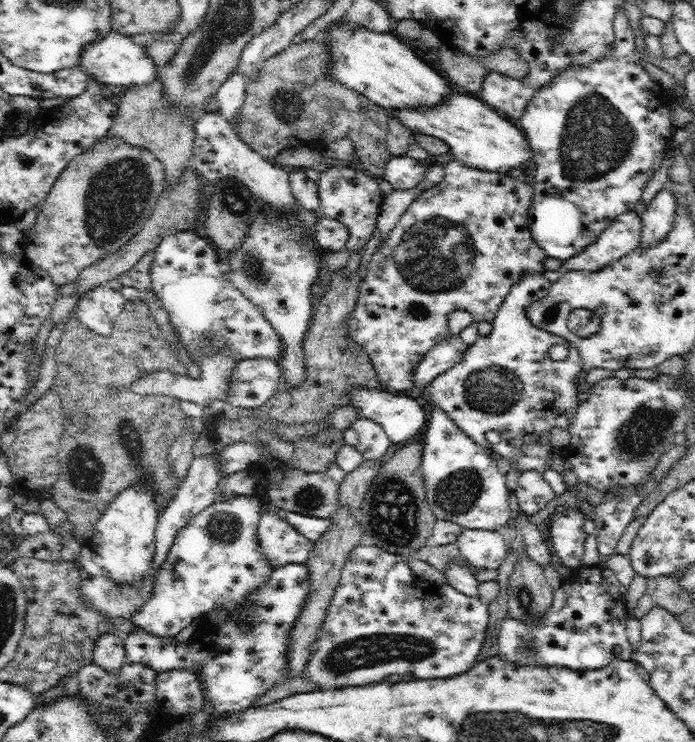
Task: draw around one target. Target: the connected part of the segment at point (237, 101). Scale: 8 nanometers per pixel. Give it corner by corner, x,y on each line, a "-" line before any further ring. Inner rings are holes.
236,68
218,88
217,102
219,115
228,122
239,118
245,102
246,78

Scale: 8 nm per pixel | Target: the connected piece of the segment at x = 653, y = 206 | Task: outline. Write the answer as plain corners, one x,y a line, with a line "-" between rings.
661,189
647,203
645,211
641,214
642,234
640,246
652,248
670,234
676,209
676,196
669,190

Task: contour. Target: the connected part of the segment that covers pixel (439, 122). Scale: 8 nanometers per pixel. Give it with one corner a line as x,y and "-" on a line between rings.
451,93
440,105
428,109
405,109
394,111
389,116
396,117
414,134
426,134
448,144
449,152
468,168
488,172
509,173
514,169
534,169
534,152
515,121
507,119
486,105
480,98

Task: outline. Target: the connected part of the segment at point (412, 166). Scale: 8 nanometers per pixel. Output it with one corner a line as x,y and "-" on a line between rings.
392,156
385,167
383,179
394,189
408,190
424,180
426,165
426,162
416,161
410,156

